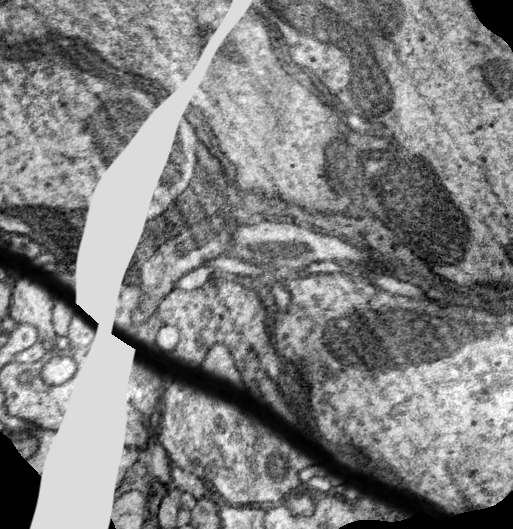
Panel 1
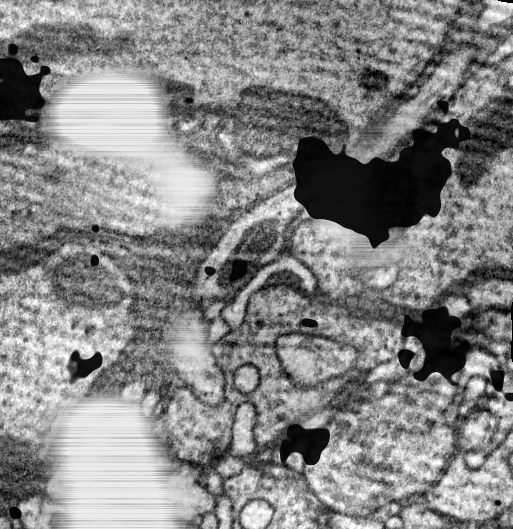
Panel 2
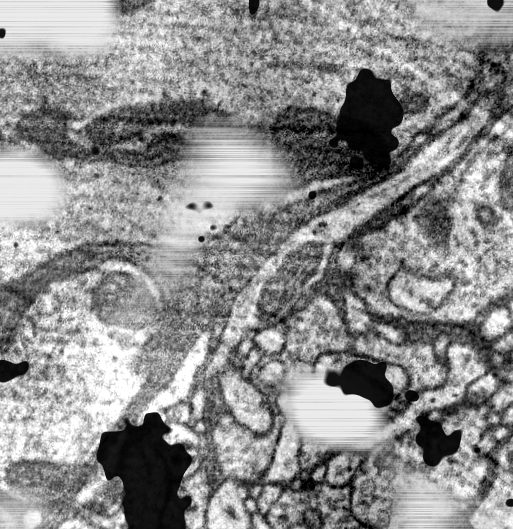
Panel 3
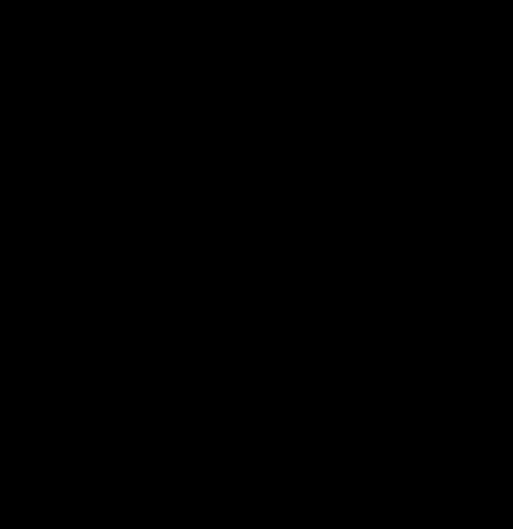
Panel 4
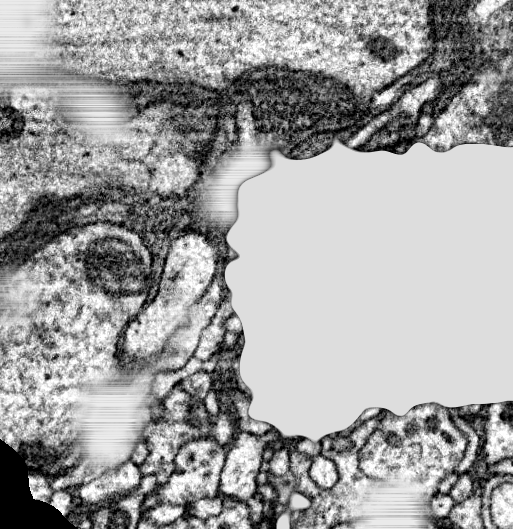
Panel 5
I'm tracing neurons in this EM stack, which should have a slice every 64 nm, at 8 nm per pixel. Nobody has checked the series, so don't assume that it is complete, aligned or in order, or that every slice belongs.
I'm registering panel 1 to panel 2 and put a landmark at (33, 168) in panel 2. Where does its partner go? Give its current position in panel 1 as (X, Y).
(205, 16)

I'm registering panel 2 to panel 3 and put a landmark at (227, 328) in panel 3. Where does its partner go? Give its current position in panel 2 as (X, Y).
(184, 306)

